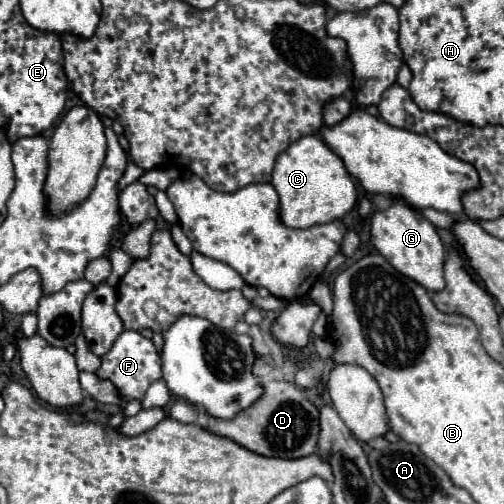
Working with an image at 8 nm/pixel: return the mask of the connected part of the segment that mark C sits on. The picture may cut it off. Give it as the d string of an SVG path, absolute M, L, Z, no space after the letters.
M317 135L301 137L277 157L271 185L279 195L279 219L285 227L293 229L341 219L357 203L357 189L343 161Z

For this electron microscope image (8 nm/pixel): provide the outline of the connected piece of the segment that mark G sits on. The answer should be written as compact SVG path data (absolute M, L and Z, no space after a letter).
M397 199L389 209L371 217L371 243L399 273L419 283L427 291L437 293L445 289L445 248L441 245L441 239L435 227L417 211L413 211L405 201Z

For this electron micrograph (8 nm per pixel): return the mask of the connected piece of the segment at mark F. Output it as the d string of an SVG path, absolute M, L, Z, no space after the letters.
M123 331L113 343L113 347L105 353L105 357L101 357L101 367L97 371L97 377L103 381L111 381L117 387L119 397L123 401L133 401L133 399L141 401L145 389L153 381L161 379L161 357L153 347L151 339L145 339L137 331Z

